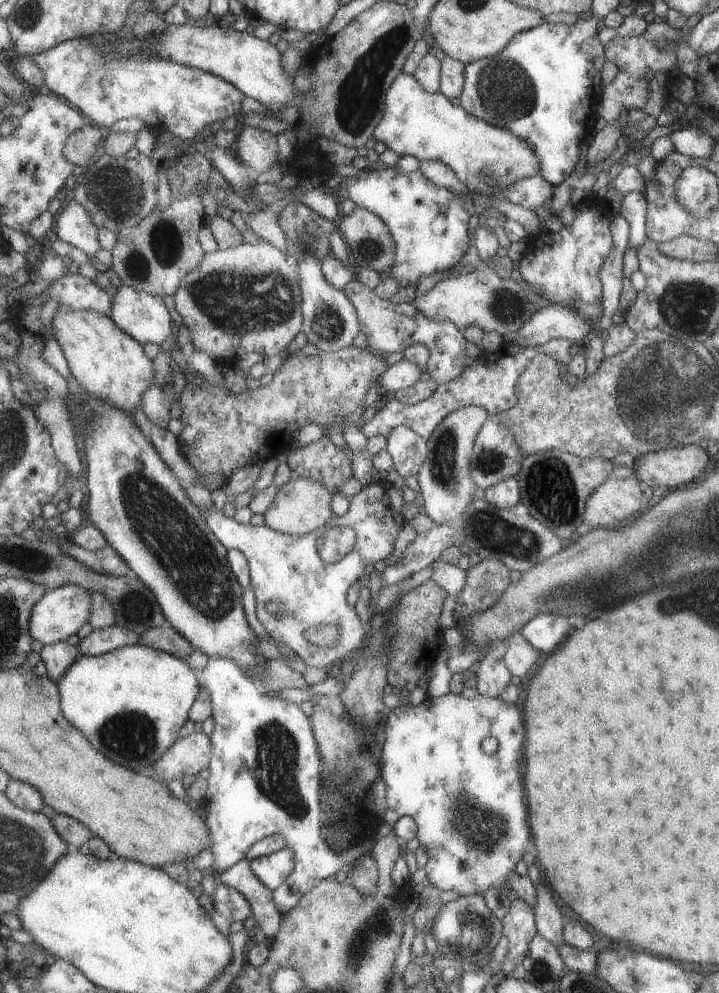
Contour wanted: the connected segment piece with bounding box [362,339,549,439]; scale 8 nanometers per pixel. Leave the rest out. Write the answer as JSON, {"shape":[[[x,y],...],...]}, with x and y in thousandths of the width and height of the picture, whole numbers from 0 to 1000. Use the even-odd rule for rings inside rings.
{"shape":[[[700,341],[700,347],[691,354],[672,353],[668,359],[663,359],[652,373],[647,375],[647,379],[641,383],[630,383],[630,385],[622,385],[622,387],[612,387],[606,396],[602,399],[597,399],[594,403],[580,405],[580,407],[563,407],[551,400],[522,419],[508,426],[503,435],[510,441],[517,439],[533,439],[540,441],[541,437],[555,431],[555,429],[567,429],[591,441],[598,441],[599,437],[605,435],[605,431],[624,419],[629,415],[636,415],[647,409],[658,408],[672,410],[680,419],[691,417],[693,415],[711,411],[718,406],[716,399],[716,385],[725,377],[729,369],[744,359],[745,356],[764,356],[764,346],[755,344],[747,348],[719,348],[705,344]]]}

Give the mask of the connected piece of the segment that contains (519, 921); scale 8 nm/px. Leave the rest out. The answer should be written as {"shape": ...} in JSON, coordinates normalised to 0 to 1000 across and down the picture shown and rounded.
{"shape":[[[722,904],[711,907],[708,916],[694,928],[698,931],[698,943],[705,947],[705,961],[697,969],[694,981],[705,984],[736,959],[736,951],[747,940],[747,933],[739,910]]]}

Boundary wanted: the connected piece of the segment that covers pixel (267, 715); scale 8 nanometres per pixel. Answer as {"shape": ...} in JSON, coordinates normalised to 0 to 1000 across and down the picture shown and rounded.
{"shape":[[[318,663],[289,664],[287,671],[277,677],[277,684],[280,693],[288,693],[293,699],[295,720],[300,727],[293,740],[298,762],[289,771],[291,790],[285,806],[281,806],[284,826],[288,828],[288,836],[293,836],[291,861],[296,868],[291,871],[302,877],[312,877],[341,865],[356,848],[380,840],[394,840],[399,852],[410,858],[408,878],[380,897],[380,908],[394,921],[410,914],[449,886],[474,882],[485,870],[491,870],[503,861],[516,860],[520,850],[541,842],[547,838],[547,832],[530,826],[524,840],[519,840],[510,848],[485,854],[485,858],[469,860],[452,843],[446,756],[437,742],[435,728],[427,719],[414,709],[366,699],[366,691],[338,679],[332,669]]]}

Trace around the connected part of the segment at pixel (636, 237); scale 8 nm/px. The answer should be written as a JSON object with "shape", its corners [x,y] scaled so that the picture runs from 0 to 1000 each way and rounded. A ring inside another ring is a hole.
{"shape":[[[872,195],[864,199],[861,205],[860,218],[864,218],[872,228],[875,235],[872,236],[872,250],[886,252],[894,244],[897,244],[896,219],[897,200],[889,195]]]}

